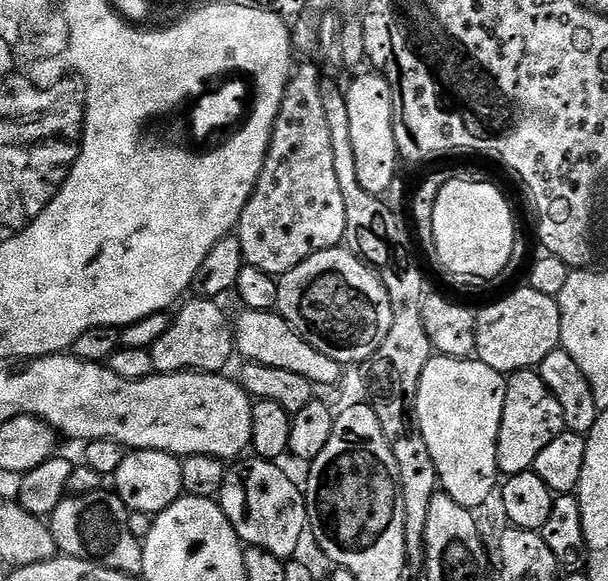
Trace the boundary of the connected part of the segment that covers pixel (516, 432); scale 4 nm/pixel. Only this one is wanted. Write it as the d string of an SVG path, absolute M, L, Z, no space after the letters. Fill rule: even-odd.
M539 370L514 371L506 379L506 401L504 402L504 412L502 413L502 425L498 433L498 469L500 475L507 477L517 475L523 471L531 471L538 453L554 441L566 430L564 418L562 417L562 405L558 405L558 397L546 389L546 381L542 381Z

